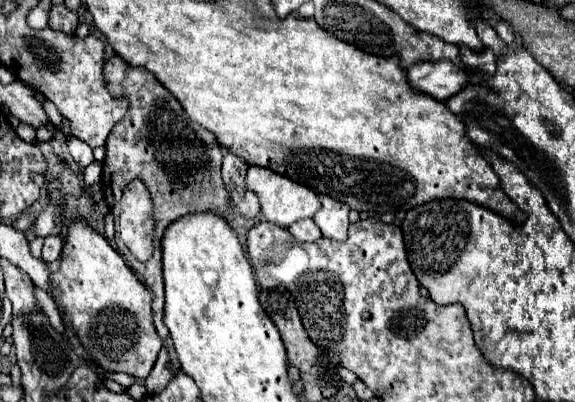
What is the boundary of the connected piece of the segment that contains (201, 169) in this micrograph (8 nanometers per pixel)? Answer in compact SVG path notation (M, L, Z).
M113 56L103 66L105 86L113 96L125 96L129 100L127 114L117 122L107 138L107 156L103 160L103 192L109 204L117 204L123 188L133 178L141 178L153 198L155 208L155 238L153 256L147 262L131 260L131 254L123 254L129 268L147 284L153 292L153 318L161 340L169 338L169 330L163 321L165 304L162 275L161 240L165 228L189 214L189 212L219 212L229 216L229 194L221 180L221 148L215 136L193 122L181 108L181 104L159 84L159 80L145 68L131 68L119 56Z

